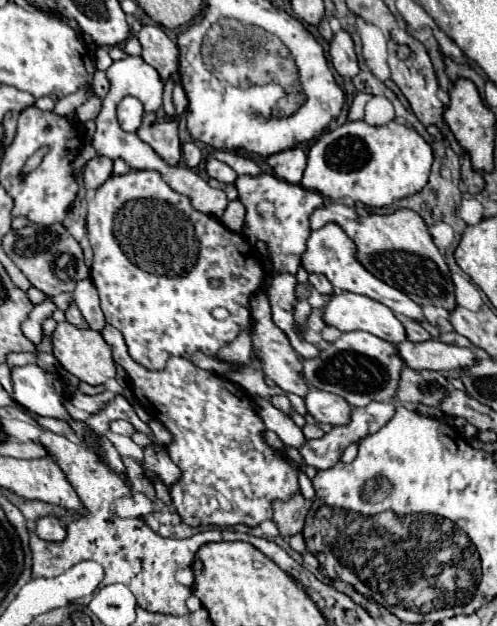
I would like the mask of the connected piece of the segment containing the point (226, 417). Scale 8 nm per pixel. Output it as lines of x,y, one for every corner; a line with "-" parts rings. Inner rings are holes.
105,324
101,334
113,350
113,360
119,366
123,366
125,372
129,374
129,378
133,382
131,390
133,390
137,402
143,406
145,412
151,414
151,418
165,424
167,430
173,434
173,444
167,446
167,450
171,452
171,460
175,460
175,464
179,464
181,478
179,478
179,484
175,484
175,488
171,488
171,498
173,498
173,506
179,512
183,522
187,522
189,526
199,526
199,524
257,526
257,524
273,518
271,500
277,500
277,498
287,500
291,494
299,492
297,472
293,468
293,462
285,460
285,456
279,456
273,448
269,448
263,442
263,430
265,430
263,422
255,414
255,410
251,406
251,396
243,388
237,388
225,376
197,368
185,356
169,358
165,370
161,370
161,372
145,370
129,358
127,346
125,346
123,336
117,328
-
219,498
227,498
231,502
231,510
223,510
219,504

